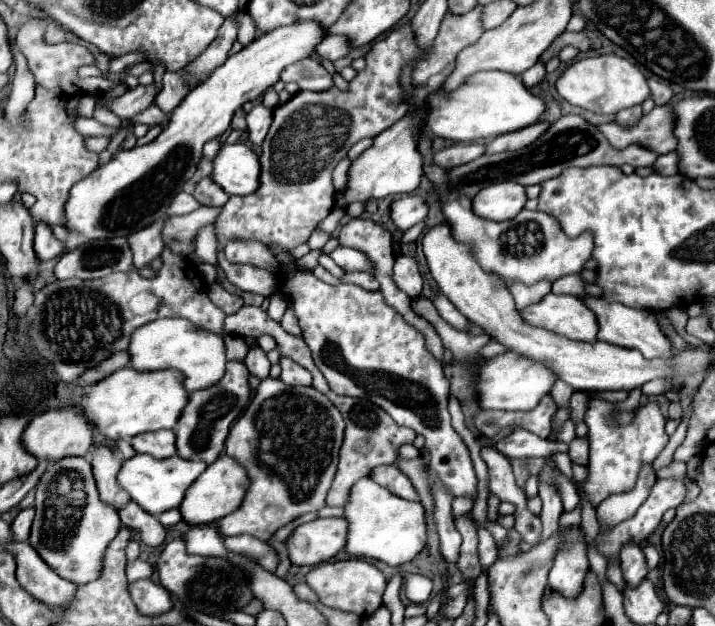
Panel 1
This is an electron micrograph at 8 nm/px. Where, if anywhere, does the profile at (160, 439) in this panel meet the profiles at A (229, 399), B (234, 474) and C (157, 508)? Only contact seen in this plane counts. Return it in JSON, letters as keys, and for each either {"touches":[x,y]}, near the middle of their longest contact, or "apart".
{"A":{"touches":[175,441]},"B":"apart","C":{"touches":[156,457]}}

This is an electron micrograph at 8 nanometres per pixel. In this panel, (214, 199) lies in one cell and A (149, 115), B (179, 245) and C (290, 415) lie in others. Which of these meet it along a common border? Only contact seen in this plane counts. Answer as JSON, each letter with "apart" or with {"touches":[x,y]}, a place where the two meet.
{"A":"apart","B":{"touches":[211,205]},"C":"apart"}

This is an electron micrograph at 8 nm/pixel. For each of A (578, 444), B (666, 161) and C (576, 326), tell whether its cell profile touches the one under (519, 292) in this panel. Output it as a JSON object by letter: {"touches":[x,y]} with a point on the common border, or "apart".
{"A":"apart","B":"apart","C":{"touches":[536,301]}}

